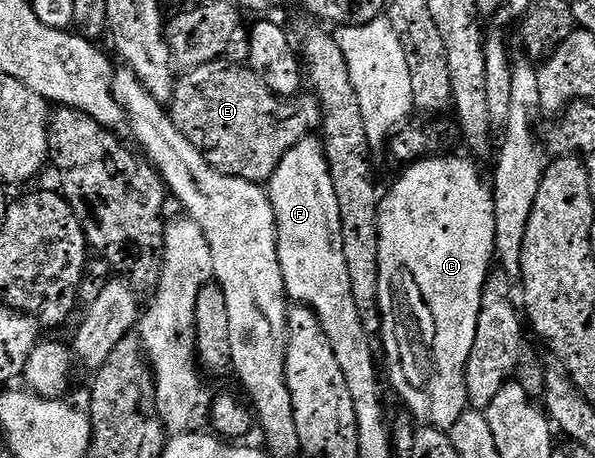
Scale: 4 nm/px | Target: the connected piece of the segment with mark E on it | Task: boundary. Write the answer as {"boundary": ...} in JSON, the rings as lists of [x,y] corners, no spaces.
{"boundary":[[[216,61],[214,63],[207,63],[204,67],[192,67],[186,73],[187,76],[180,78],[175,85],[175,95],[171,98],[169,104],[169,114],[175,127],[185,137],[189,137],[189,141],[193,145],[197,145],[197,149],[202,151],[205,158],[221,173],[232,175],[233,177],[241,177],[247,183],[257,183],[260,185],[266,184],[273,177],[273,173],[277,169],[277,165],[281,161],[281,157],[285,157],[285,153],[289,153],[289,149],[293,149],[293,145],[297,145],[297,141],[308,138],[318,128],[315,122],[315,107],[311,107],[311,103],[297,103],[302,119],[299,123],[295,123],[295,127],[291,127],[291,123],[283,123],[283,127],[275,127],[275,111],[279,111],[279,107],[275,107],[275,101],[278,95],[269,90],[265,84],[254,74],[254,72],[247,65],[242,62],[239,63],[223,63],[224,61]]]}

